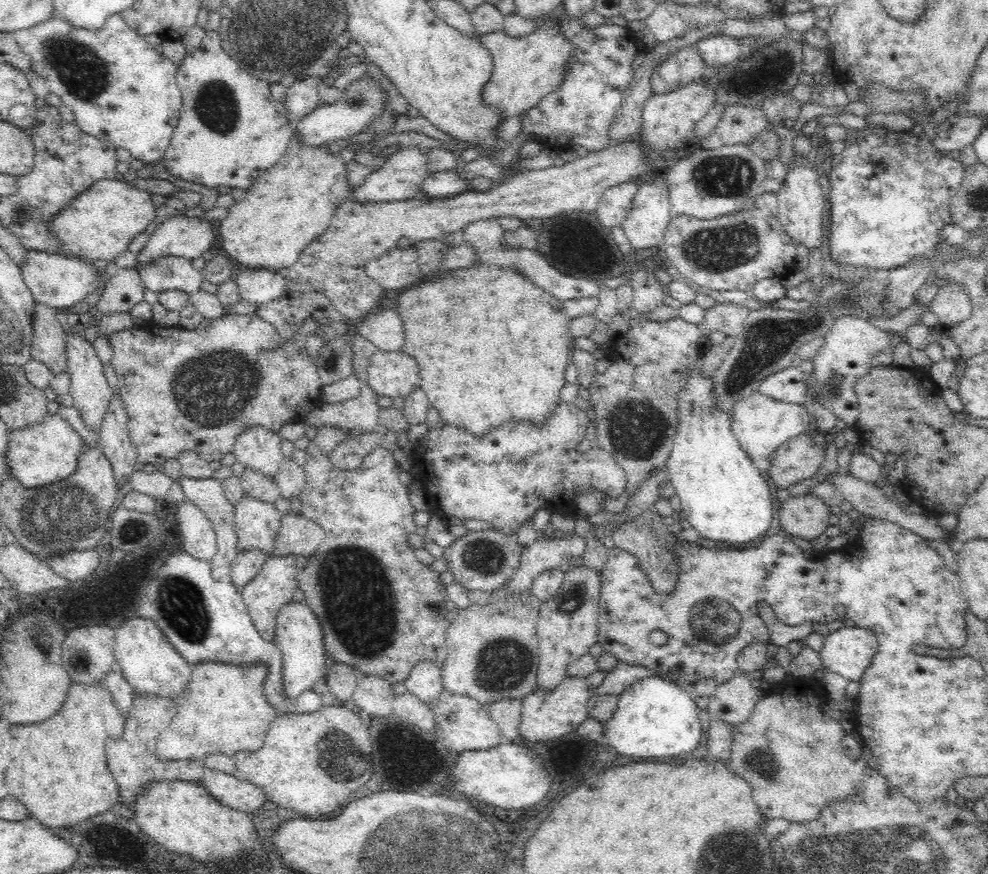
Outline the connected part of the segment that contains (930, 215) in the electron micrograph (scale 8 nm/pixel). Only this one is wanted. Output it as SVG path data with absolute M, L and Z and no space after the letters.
M868 123L865 128L860 128L859 130L848 129L844 144L843 151L832 157L832 169L827 173L831 187L828 199L831 205L830 210L828 210L830 213L830 233L828 237L831 259L839 262L842 267L852 266L876 269L878 271L890 271L893 268L912 262L912 260L924 255L926 252L932 251L936 244L941 244L943 241L940 239L942 228L946 224L952 223L949 204L952 196L955 196L960 189L966 169L960 159L950 158L950 156L944 154L944 151L936 149L933 139L926 137L925 133L922 133L921 136L916 136L910 129L907 131L894 131L873 123Z

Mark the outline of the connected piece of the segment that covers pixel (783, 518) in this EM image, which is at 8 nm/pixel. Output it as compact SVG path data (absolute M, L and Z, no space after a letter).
M806 493L787 498L781 503L776 516L784 534L811 540L825 534L831 526L830 514L828 503L812 493Z

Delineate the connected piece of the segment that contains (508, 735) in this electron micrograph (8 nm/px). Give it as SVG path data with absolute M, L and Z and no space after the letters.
M502 699L484 706L491 719L498 725L504 741L513 742L519 736L522 700Z

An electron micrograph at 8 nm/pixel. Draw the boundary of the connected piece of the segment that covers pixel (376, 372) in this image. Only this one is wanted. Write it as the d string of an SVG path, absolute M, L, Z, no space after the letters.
M376 351L368 364L368 385L380 397L406 398L419 382L418 364L400 351Z

